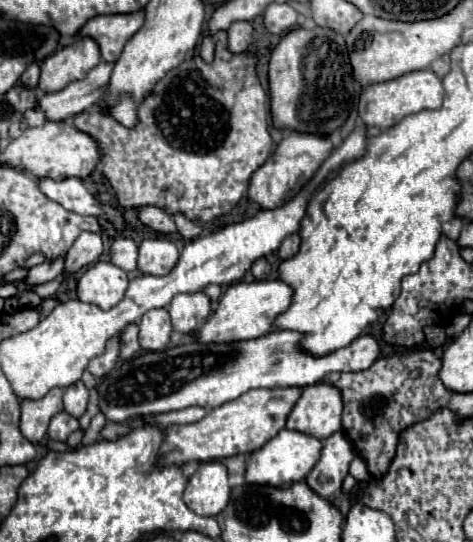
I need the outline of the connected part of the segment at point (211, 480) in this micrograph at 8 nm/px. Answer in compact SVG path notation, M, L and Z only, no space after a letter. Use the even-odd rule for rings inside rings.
M207 461L189 477L183 501L197 515L215 517L229 503L231 487L227 483L227 469L219 461Z

